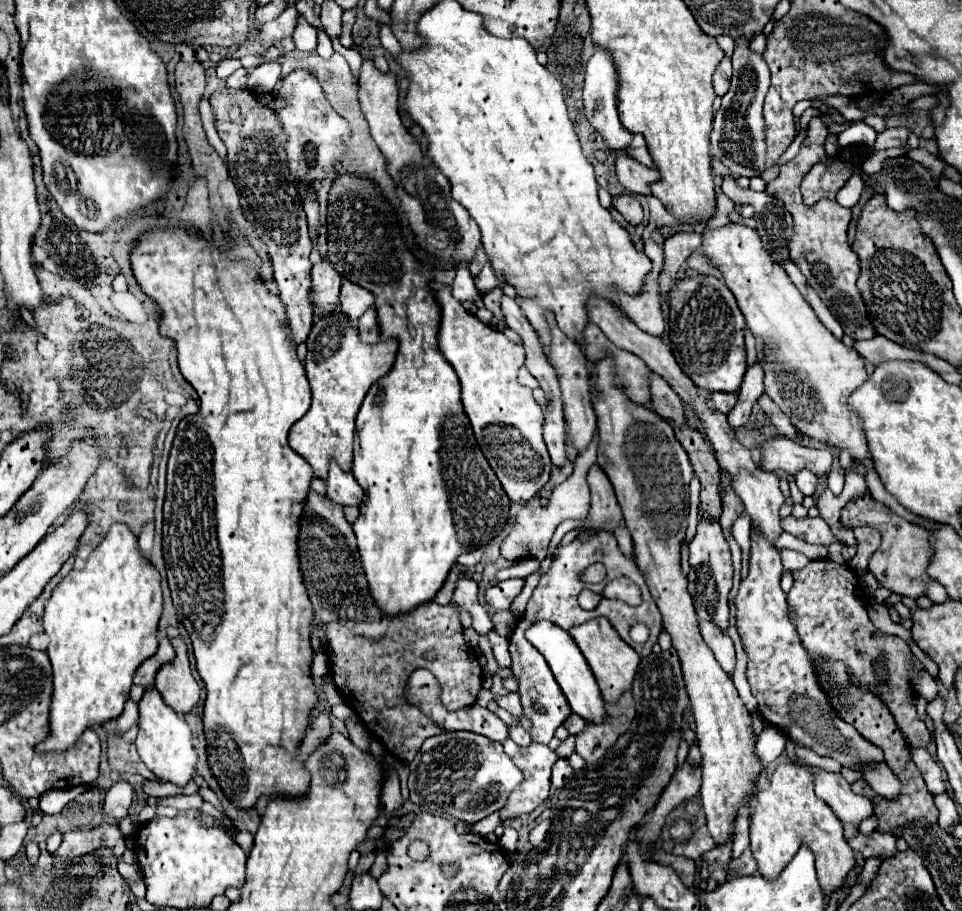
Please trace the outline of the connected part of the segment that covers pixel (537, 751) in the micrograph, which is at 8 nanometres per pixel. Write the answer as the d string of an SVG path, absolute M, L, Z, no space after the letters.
M532 743L520 749L518 755L512 757L516 767L522 771L524 779L516 787L516 791L510 793L506 805L500 809L502 823L506 819L532 813L540 803L548 799L550 769L556 763L556 759L558 755L548 745L540 745L540 743Z

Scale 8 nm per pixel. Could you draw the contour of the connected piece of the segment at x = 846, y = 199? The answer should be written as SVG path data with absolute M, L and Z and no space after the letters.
M854 173L854 175L848 179L848 183L838 191L836 201L843 207L852 209L852 207L858 203L858 199L860 199L860 195L862 195L862 189L864 189L864 183L862 183L860 175Z

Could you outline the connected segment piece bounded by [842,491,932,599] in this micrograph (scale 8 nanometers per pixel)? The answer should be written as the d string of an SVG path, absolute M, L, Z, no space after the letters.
M866 491L864 495L852 499L844 509L842 509L842 523L850 529L854 527L872 527L878 529L882 535L882 543L876 549L876 553L870 557L868 563L868 571L872 575L876 575L878 583L898 595L906 595L906 597L920 597L926 591L926 583L930 581L930 577L926 575L926 567L932 555L932 547L928 543L928 531L920 525L908 523L906 519L902 519L900 515L892 513L884 503L878 503L872 499L872 495Z

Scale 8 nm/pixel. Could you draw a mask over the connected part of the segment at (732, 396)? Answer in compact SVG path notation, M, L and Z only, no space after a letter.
M738 391L736 393L712 393L712 401L714 401L716 409L722 411L724 415L730 413L732 405L736 403L736 397L738 397Z

